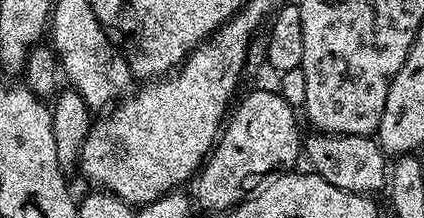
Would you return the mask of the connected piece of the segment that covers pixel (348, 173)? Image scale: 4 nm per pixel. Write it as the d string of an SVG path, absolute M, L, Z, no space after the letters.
M314 131L307 139L305 136L304 159L310 162L313 174L348 193L370 195L381 187L383 190L388 183L388 156L377 138L368 135L328 135L325 131Z

